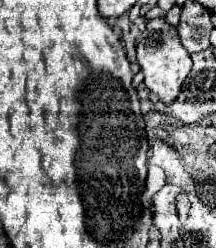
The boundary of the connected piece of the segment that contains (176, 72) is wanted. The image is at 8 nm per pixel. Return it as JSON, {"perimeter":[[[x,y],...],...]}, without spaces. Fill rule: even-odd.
{"perimeter":[[[152,19],[146,23],[146,29],[140,33],[136,41],[136,55],[138,55],[138,65],[144,73],[144,85],[166,105],[170,105],[186,79],[186,75],[192,69],[192,59],[190,53],[182,47],[178,39],[178,31],[174,25],[170,25],[166,19]]]}

